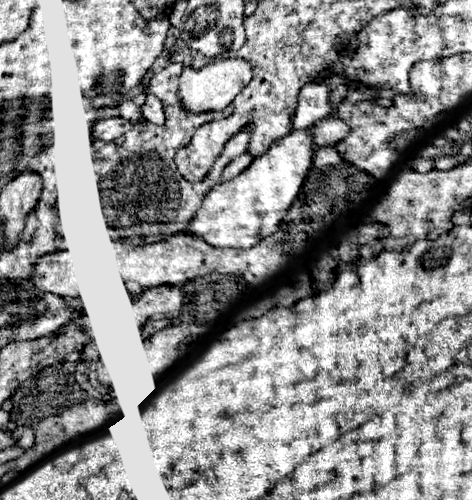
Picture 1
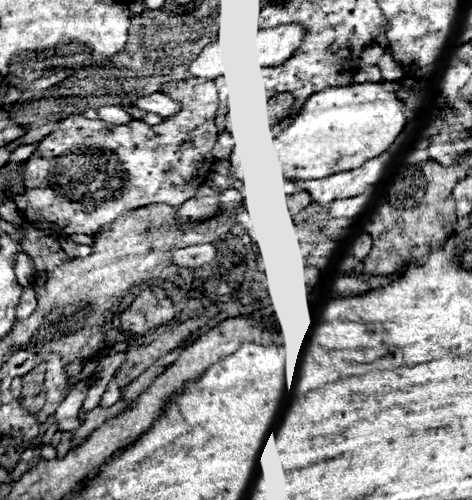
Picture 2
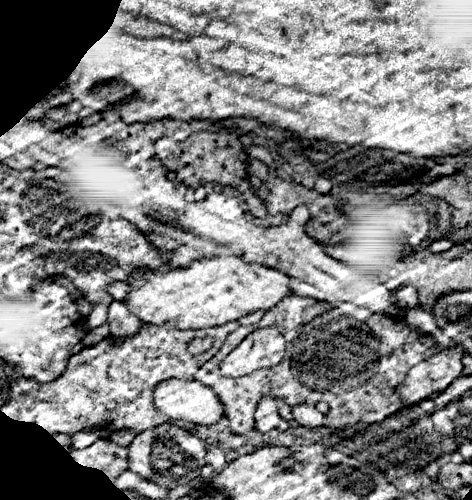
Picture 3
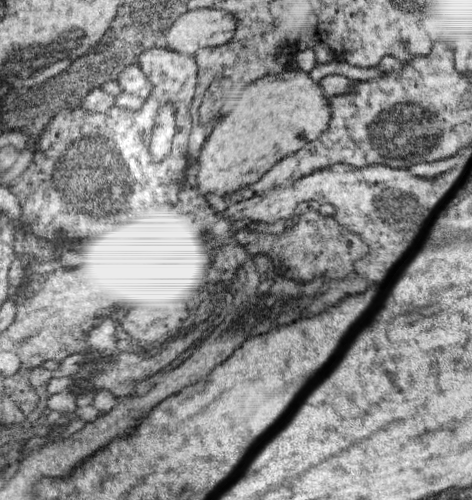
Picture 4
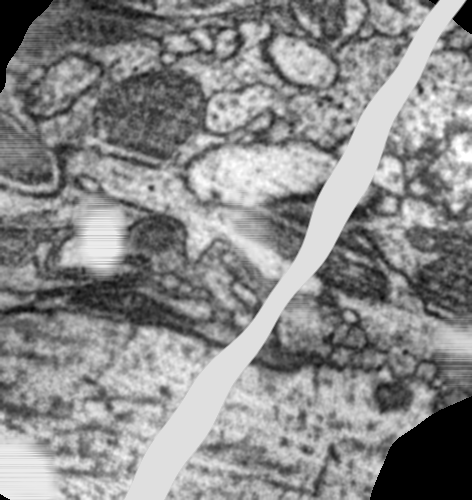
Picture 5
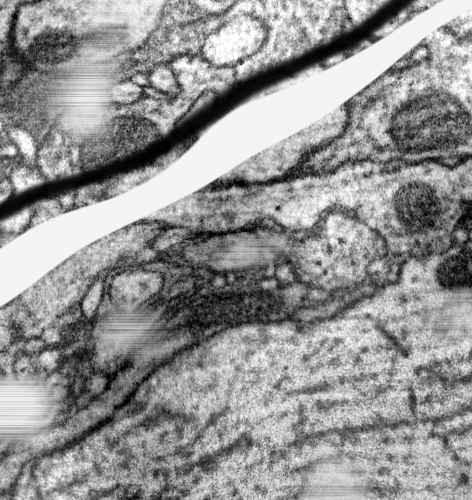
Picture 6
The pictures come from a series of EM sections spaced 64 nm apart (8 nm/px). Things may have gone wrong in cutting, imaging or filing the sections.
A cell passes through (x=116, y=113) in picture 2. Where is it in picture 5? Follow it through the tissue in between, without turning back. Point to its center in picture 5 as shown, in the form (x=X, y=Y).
(x=177, y=43)

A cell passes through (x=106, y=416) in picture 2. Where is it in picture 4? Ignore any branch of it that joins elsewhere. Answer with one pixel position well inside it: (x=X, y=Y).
(x=89, y=413)

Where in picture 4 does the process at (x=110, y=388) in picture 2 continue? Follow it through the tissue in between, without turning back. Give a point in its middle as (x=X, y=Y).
(x=104, y=401)

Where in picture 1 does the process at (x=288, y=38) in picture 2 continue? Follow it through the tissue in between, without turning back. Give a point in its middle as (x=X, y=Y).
(x=217, y=86)

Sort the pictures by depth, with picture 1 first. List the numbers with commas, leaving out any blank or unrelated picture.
1, 5, 3, 6, 4, 2

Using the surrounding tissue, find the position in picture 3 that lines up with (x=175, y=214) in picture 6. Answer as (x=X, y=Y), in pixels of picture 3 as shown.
(x=323, y=269)

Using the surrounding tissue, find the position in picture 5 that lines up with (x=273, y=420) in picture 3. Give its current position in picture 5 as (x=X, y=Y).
(x=225, y=40)

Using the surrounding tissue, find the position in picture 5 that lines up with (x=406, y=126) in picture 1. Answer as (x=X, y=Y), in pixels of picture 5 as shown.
(x=438, y=230)

